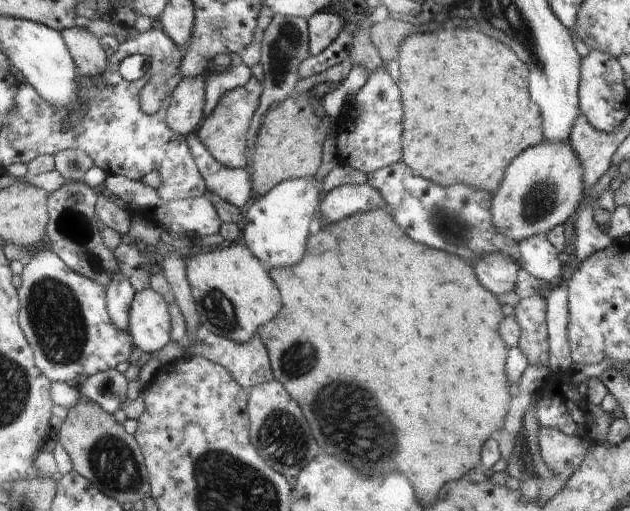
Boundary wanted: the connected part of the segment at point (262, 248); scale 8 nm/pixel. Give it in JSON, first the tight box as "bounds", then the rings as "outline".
{"bounds":[241,177,323,269],"outline":[[[315,177],[287,179],[248,208],[241,235],[247,248],[255,256],[261,256],[263,262],[271,264],[271,269],[293,266],[307,254],[307,242],[311,238],[309,224],[320,208],[322,184],[323,180]]]}

